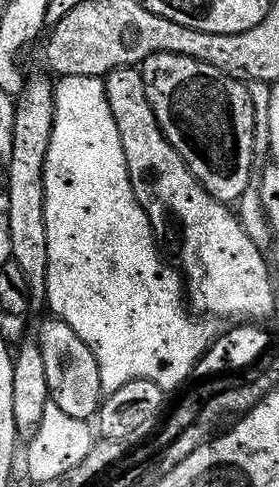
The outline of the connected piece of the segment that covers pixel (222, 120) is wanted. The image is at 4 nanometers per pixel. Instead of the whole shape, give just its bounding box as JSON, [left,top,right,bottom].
[149,57,255,205]

